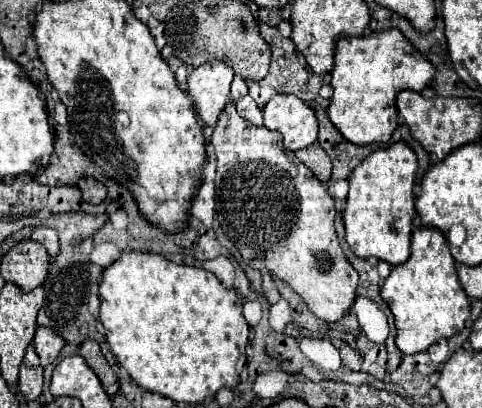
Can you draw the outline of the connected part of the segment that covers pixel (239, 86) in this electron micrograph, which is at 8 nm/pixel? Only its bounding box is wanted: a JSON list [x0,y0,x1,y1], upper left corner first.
[232,77,248,101]

